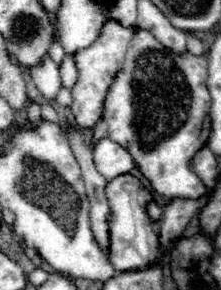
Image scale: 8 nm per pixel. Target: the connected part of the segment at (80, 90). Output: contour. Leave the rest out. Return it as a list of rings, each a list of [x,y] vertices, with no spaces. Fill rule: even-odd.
[[[109,21],[105,23],[97,43],[93,43],[93,47],[87,47],[85,51],[79,51],[75,55],[77,59],[77,69],[79,69],[79,79],[73,87],[73,105],[71,111],[75,115],[75,121],[81,129],[91,129],[99,119],[101,119],[101,111],[103,111],[103,101],[105,101],[105,93],[109,89],[109,85],[113,83],[117,71],[123,65],[123,57],[125,51],[129,47],[129,41],[133,37],[133,29],[125,29],[123,25],[119,25],[117,21]]]

